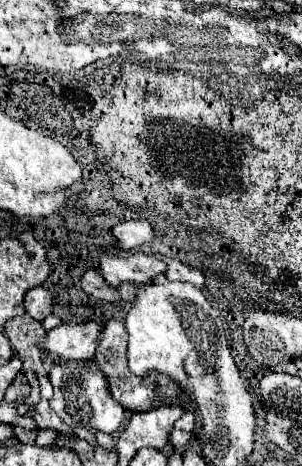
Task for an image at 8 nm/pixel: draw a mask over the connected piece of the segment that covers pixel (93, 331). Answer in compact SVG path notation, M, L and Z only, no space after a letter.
M88 321L82 325L60 325L48 331L44 349L62 359L90 359L98 347L98 337L102 333L100 321Z

